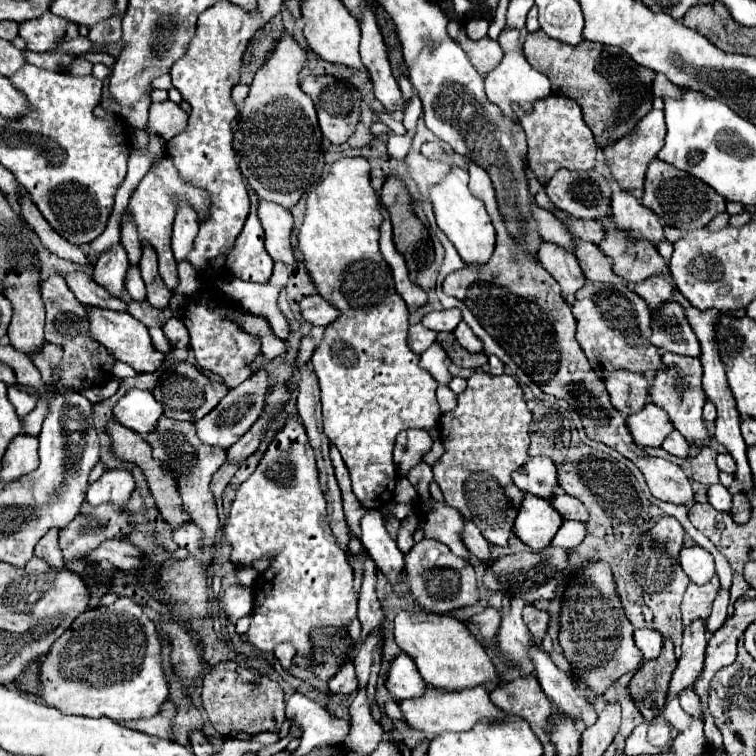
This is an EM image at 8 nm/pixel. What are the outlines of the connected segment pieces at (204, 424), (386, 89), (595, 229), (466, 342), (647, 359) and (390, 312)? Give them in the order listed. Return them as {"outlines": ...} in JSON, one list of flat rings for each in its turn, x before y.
{"outlines":[[[260,370,258,374,254,374,252,378,248,378,246,382,242,382,238,388,230,390,226,394,226,398,202,420,198,420,196,432,198,438,206,444,216,444,220,448,230,448,232,444,236,444,240,440,242,434,246,434,250,430,250,426,258,420,262,406,264,406,264,394,268,392,268,374,264,370]],[[368,4,362,6,362,42,360,42,360,54,366,70,370,72,374,94,384,104,388,112,404,112,404,98,400,94,400,86,392,74,386,46,382,42,382,34,378,30,376,18]],[[554,210,554,216,558,216,558,220,562,220,564,224,568,224,568,228,572,230,574,236,578,236,580,240,592,242,592,244,600,244,606,236,604,224,600,220,566,220,566,216,562,216,562,212]],[[462,322,462,324,454,330,454,334,456,334,456,340,458,340,466,350,470,350,470,352,482,352,482,348,484,348,482,340,472,332,472,328,470,328,466,322]],[[586,280,586,286,578,292,572,304,572,314,578,322,576,340,582,346,592,370,598,378,606,378,612,370,628,370,644,374,648,370,666,370,662,364,662,354,650,340,650,308,646,302,626,284,602,284]],[[342,158,338,162,334,162,330,174,308,194,308,208,306,208,306,216,304,216,304,224,298,232,298,246,304,254,304,264,320,292,320,296,324,300,328,300,330,304,334,304,342,314,340,318,330,324,324,332,324,340,322,344,316,348,314,356,312,356,312,366,314,366,314,372,320,380,320,390,322,390,322,420,324,420,324,434,330,438,330,442,340,450,342,454,342,460,350,472,350,480,352,480,352,492,356,494,358,502,364,506,364,508,374,508,374,506,384,506,384,504,390,504,392,502,392,496,394,496,394,484,396,484,396,478,398,478,398,472,394,468,394,462,392,462,392,450,394,450,394,442,396,442,396,436,402,432,402,430,408,430,408,428,434,428,442,416,440,412,440,406,436,402,436,380,418,366,420,362,420,356,412,352,412,348,408,346,408,306,406,302,396,294,394,290,394,280,392,280,392,270,390,266,386,264,386,260,382,258,380,254,380,248,378,248,378,238,380,238,380,224,382,224,382,212,380,212,380,198,378,198,378,192,370,186,370,164,366,158]]]}

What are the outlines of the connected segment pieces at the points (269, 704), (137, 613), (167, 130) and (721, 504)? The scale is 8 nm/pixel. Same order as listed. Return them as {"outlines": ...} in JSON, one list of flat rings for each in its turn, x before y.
{"outlines":[[[220,662,210,674,204,676,202,706,212,726,224,738,230,738,238,732,250,736,264,730,278,732,284,722,284,692,280,684,236,662]],[[118,598,112,604,88,610,66,634,62,634,40,666,40,698,66,714,80,714,90,718,106,716,114,722,156,716,168,700,168,680,162,668,162,644,154,622,144,614,136,598]],[[172,100,152,102,148,130,152,130,154,134,162,136,168,142,186,128,186,120,188,120,188,114]],[[714,484,714,486,708,488,708,502,718,512,730,512,730,508,732,508,732,494,722,484]]]}

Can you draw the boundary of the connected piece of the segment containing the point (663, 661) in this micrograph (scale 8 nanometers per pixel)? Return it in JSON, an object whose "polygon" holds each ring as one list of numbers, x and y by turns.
{"polygon":[[664,640,662,656,658,660,648,660,632,678,630,682,630,692,632,698,642,712,642,716,650,722,656,716,660,716,662,708,666,706,666,696,668,696,668,684,670,676,676,668,676,656,674,656,674,644]]}

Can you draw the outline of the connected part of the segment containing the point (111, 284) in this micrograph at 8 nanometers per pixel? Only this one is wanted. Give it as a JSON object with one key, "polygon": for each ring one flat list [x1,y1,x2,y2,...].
{"polygon":[[116,244,98,256,98,262,94,264,94,280,102,284,112,296,120,296,124,290,124,276,128,266,130,262,124,246]]}

